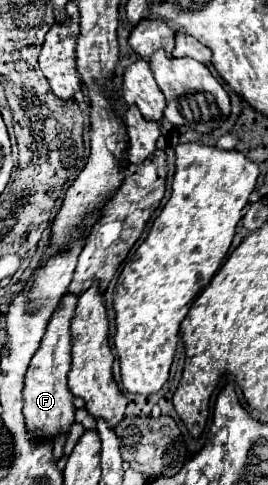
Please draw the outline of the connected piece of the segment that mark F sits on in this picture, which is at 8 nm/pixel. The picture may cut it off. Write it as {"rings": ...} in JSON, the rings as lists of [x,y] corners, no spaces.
{"rings":[[[66,292],[60,298],[60,304],[48,322],[46,334],[24,378],[24,418],[32,438],[52,438],[58,432],[68,430],[70,424],[74,422],[76,406],[74,406],[74,396],[68,390],[68,372],[70,372],[70,360],[72,360],[70,322],[76,310],[76,302],[78,298],[72,292]]]}

